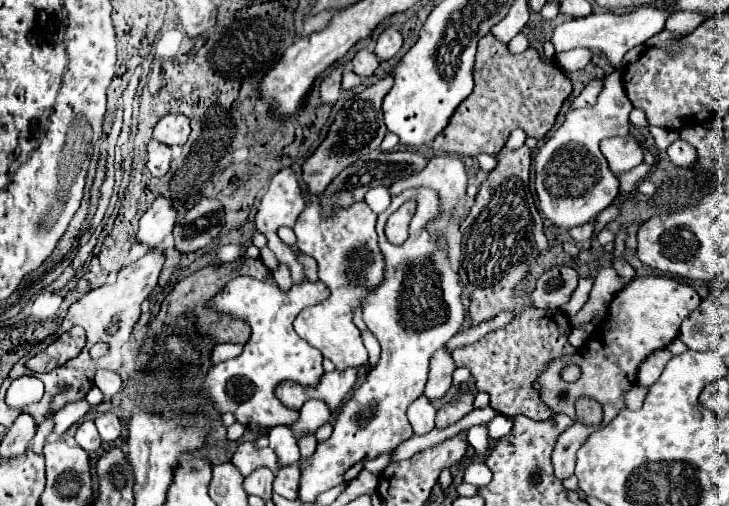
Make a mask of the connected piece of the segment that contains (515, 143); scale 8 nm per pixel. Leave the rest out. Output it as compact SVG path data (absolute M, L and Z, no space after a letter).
M514 129L511 131L508 140L506 141L505 148L509 151L519 149L525 144L526 138L527 136L522 129Z

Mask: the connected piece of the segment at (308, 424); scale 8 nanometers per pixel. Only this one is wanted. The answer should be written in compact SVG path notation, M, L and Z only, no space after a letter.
M310 399L304 403L300 419L292 425L296 437L302 433L314 433L320 425L328 422L331 418L331 411L328 405L319 399Z

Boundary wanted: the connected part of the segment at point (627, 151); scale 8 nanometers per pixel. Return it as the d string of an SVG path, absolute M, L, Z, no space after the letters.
M630 135L604 139L600 143L600 151L608 159L608 165L616 175L624 173L624 171L628 171L628 169L632 169L644 161L642 145Z

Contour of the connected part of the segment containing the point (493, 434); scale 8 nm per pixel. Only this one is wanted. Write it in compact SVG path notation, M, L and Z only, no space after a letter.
M496 415L496 417L488 423L488 439L490 439L490 441L498 441L498 439L510 435L512 425L514 425L512 419L508 419L508 417L504 417L504 415Z

